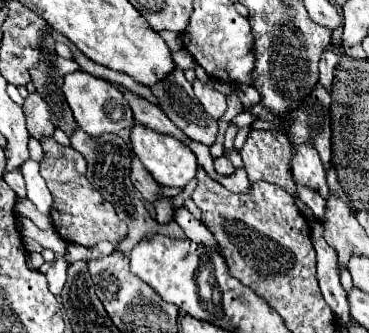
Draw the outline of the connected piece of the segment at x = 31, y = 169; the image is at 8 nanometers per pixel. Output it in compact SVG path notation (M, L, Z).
M28 159L22 167L20 167L24 179L26 179L26 189L28 189L28 199L38 207L40 213L48 215L50 207L52 207L52 195L46 187L46 181L42 179L40 171L38 171L38 163Z

